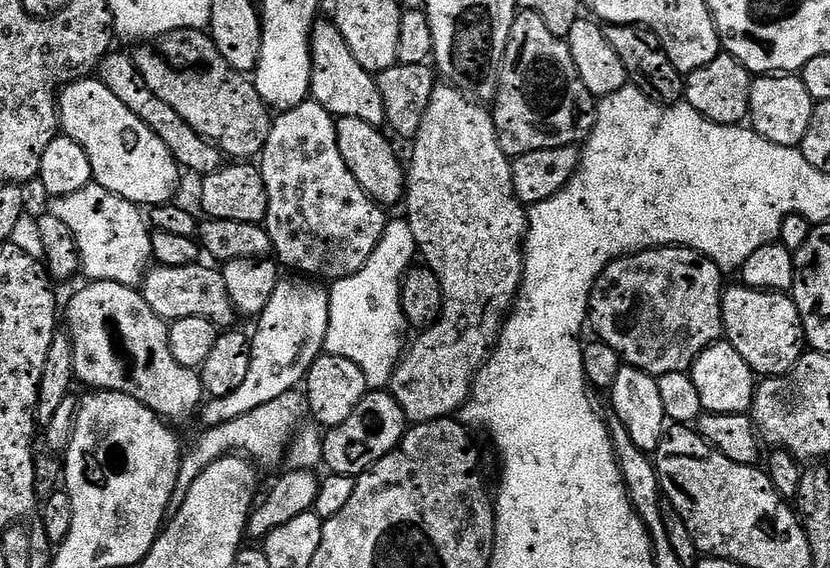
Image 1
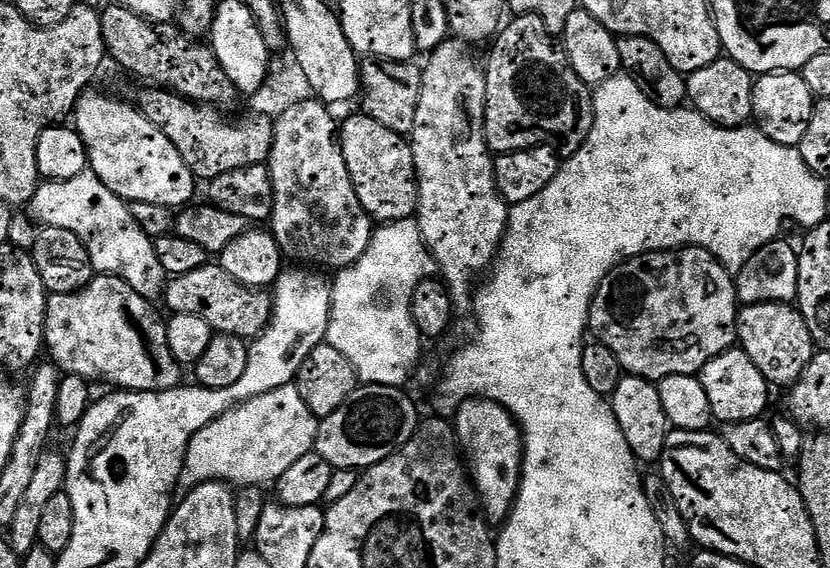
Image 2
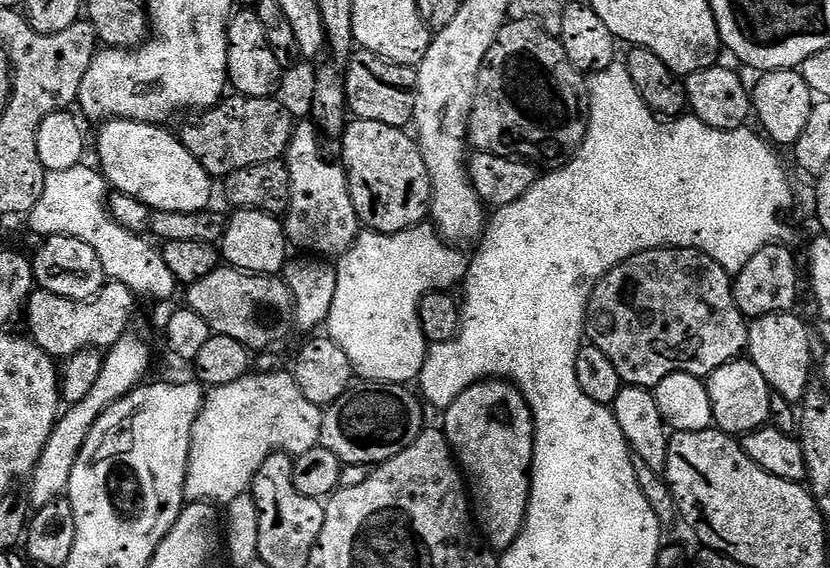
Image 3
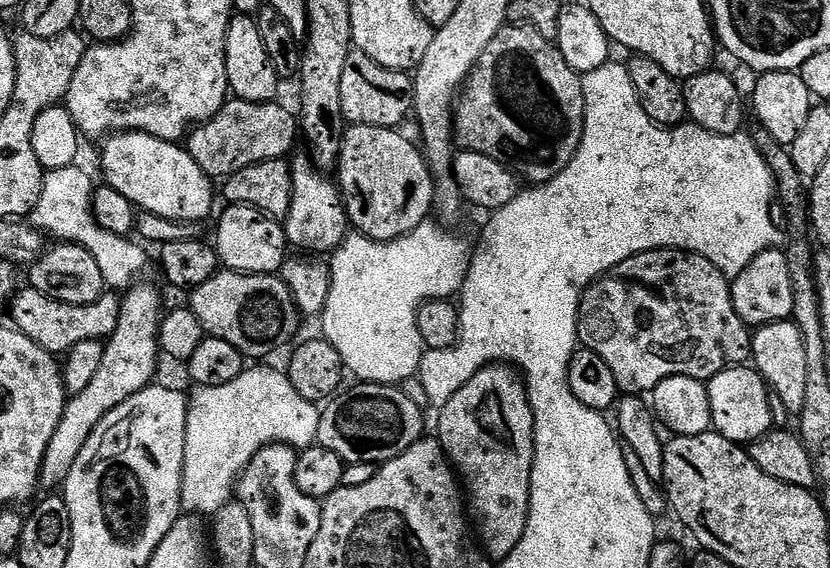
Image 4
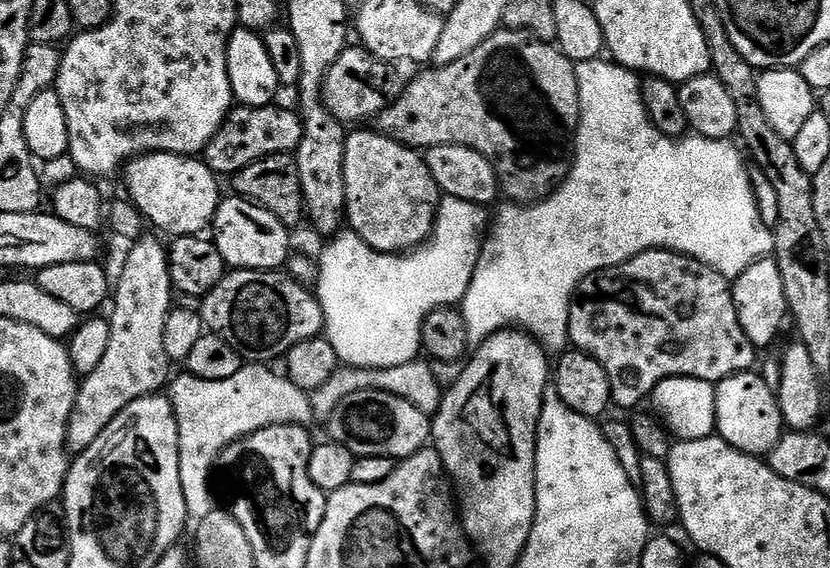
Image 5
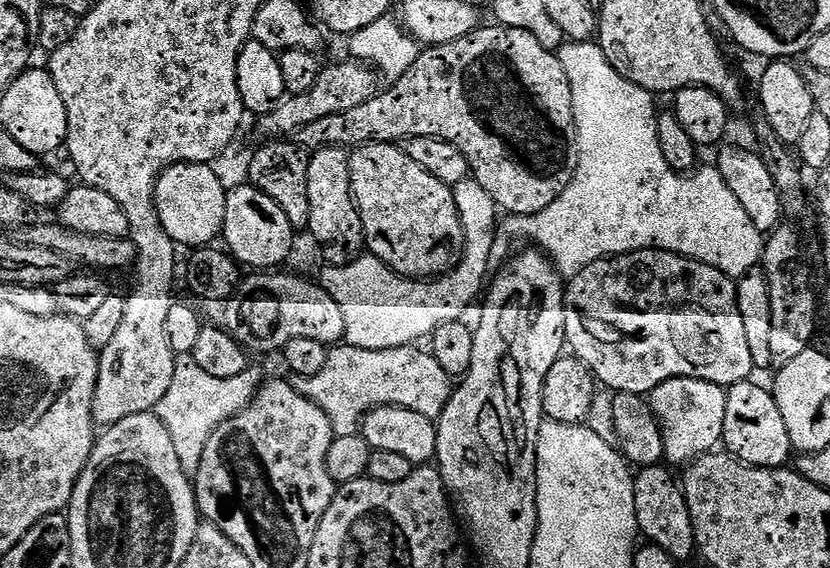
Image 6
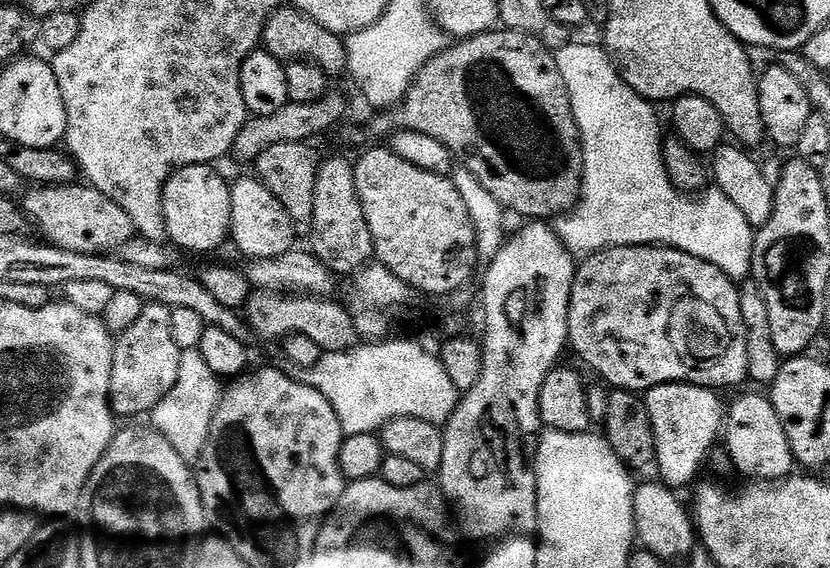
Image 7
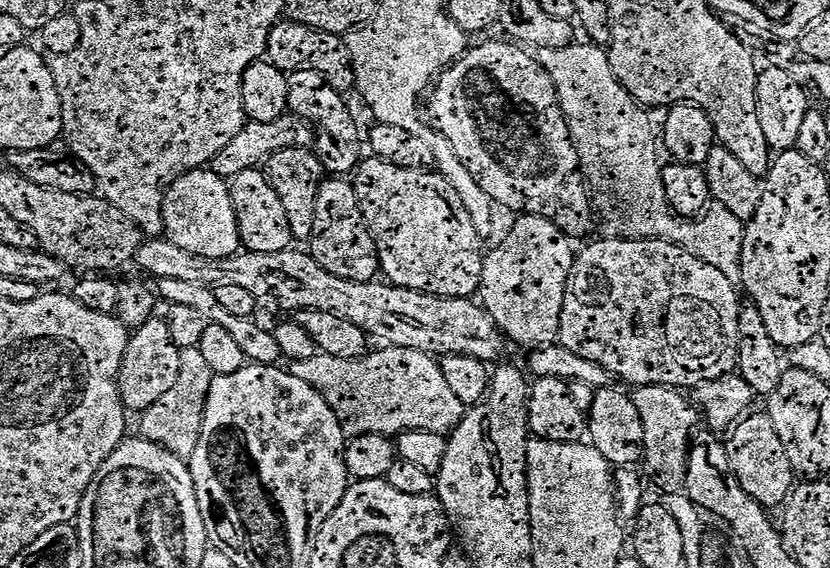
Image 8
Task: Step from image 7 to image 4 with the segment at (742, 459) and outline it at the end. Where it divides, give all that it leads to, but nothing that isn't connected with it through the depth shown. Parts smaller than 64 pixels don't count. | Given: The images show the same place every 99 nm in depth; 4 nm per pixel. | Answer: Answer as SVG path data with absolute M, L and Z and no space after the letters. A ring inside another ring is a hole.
M733 366L730 368L723 368L717 376L713 376L711 380L707 381L706 384L708 390L708 397L710 398L710 410L712 411L712 428L719 432L721 436L725 436L727 440L733 440L735 444L741 446L751 446L756 443L757 440L762 439L767 432L773 431L774 424L772 424L772 404L774 408L774 400L770 395L770 389L763 376L756 371L755 367L752 366Z

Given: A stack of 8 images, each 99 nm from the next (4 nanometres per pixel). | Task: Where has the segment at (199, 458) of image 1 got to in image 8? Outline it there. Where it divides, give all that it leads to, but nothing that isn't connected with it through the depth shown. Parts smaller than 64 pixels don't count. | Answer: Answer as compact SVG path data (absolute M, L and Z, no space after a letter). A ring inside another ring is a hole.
M186 348L180 354L180 373L178 382L167 394L162 394L154 406L150 406L139 417L139 435L159 448L165 448L170 454L187 462L194 454L194 446L198 446L200 427L204 417L204 403L212 385L213 374L210 366L206 366L206 358L202 358L199 348Z

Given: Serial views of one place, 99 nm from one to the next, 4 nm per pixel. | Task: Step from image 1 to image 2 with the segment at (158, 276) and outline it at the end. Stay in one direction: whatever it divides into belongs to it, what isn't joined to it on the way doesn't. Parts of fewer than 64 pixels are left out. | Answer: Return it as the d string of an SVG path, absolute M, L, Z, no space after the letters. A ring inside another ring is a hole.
M209 262L198 270L190 270L190 274L171 277L162 300L168 303L169 313L198 314L198 318L206 318L212 329L225 336L255 338L272 319L273 297L267 291L247 288L245 284L238 283L216 262Z

